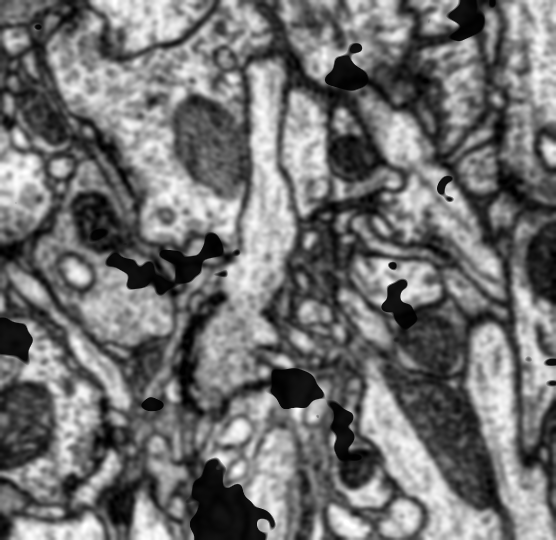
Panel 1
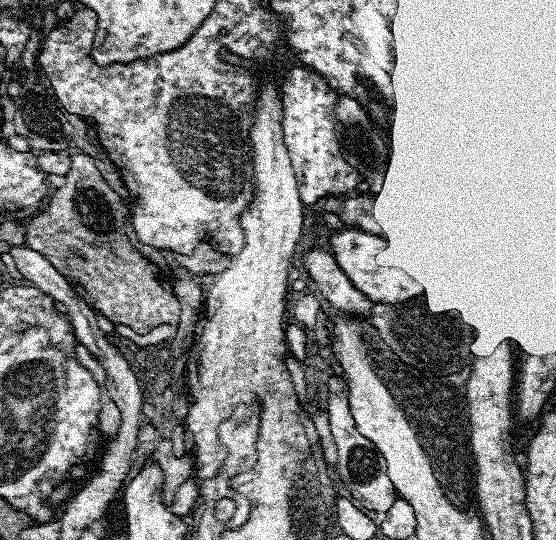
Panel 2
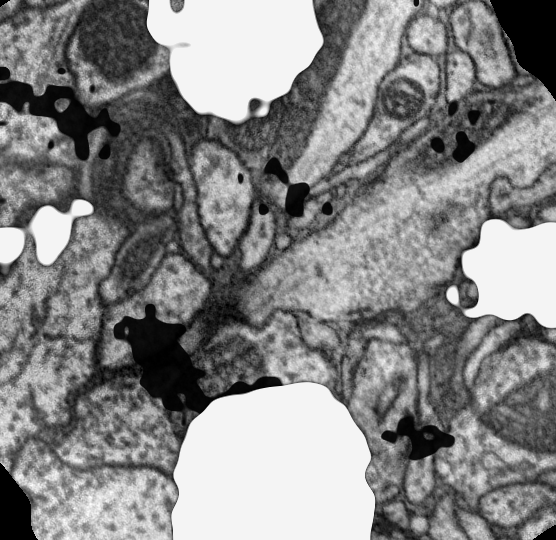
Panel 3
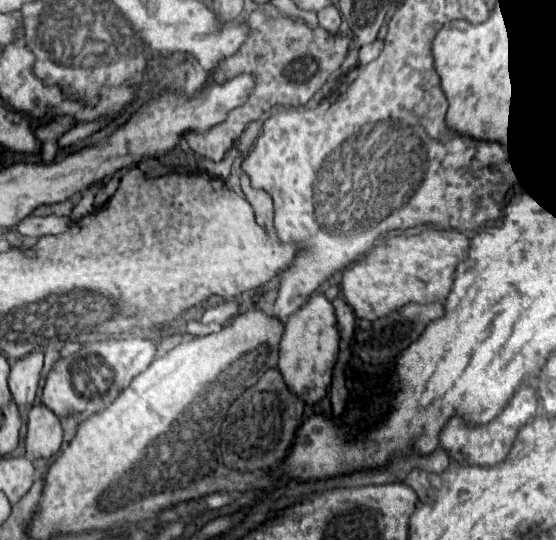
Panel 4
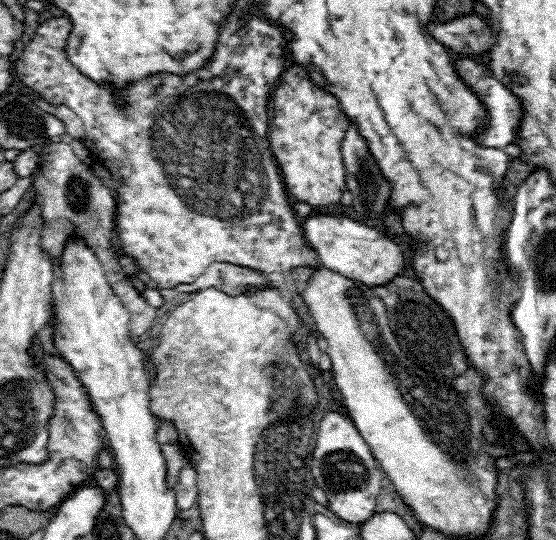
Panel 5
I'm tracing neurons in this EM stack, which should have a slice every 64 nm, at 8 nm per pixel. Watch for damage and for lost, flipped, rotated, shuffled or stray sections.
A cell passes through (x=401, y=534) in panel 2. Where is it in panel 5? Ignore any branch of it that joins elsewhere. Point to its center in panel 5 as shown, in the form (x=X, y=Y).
(x=388, y=532)

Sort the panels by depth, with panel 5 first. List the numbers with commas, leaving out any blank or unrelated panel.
5, 4, 3, 2, 1

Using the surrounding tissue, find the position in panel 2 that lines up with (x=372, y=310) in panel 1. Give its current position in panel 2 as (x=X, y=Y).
(x=365, y=298)

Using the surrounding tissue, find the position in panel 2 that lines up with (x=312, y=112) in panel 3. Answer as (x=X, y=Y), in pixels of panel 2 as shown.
(x=392, y=385)

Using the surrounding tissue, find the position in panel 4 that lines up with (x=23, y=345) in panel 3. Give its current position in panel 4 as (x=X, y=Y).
(x=536, y=286)

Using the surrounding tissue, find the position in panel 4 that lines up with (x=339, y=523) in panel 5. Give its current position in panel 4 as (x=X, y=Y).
(x=38, y=380)

